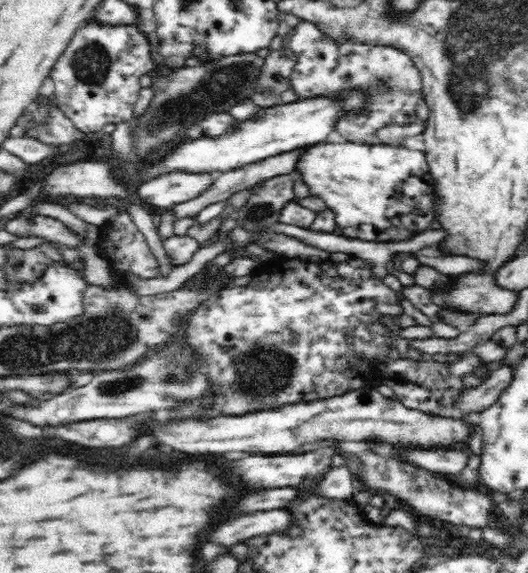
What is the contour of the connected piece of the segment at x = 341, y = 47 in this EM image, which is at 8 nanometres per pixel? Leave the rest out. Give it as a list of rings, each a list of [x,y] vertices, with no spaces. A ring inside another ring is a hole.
[[[303,19],[297,21],[293,36],[290,36],[288,42],[288,48],[291,48],[291,52],[297,56],[297,63],[293,66],[289,77],[289,86],[297,101],[319,97],[330,98],[332,101],[345,101],[351,94],[362,94],[364,106],[361,110],[341,110],[334,120],[333,131],[345,141],[372,145],[379,142],[377,132],[381,128],[387,128],[391,124],[407,126],[417,120],[415,108],[417,102],[424,98],[424,92],[420,72],[406,51],[386,43],[359,41],[358,38],[347,37],[346,34],[343,34],[343,37],[328,35],[317,23]]]

